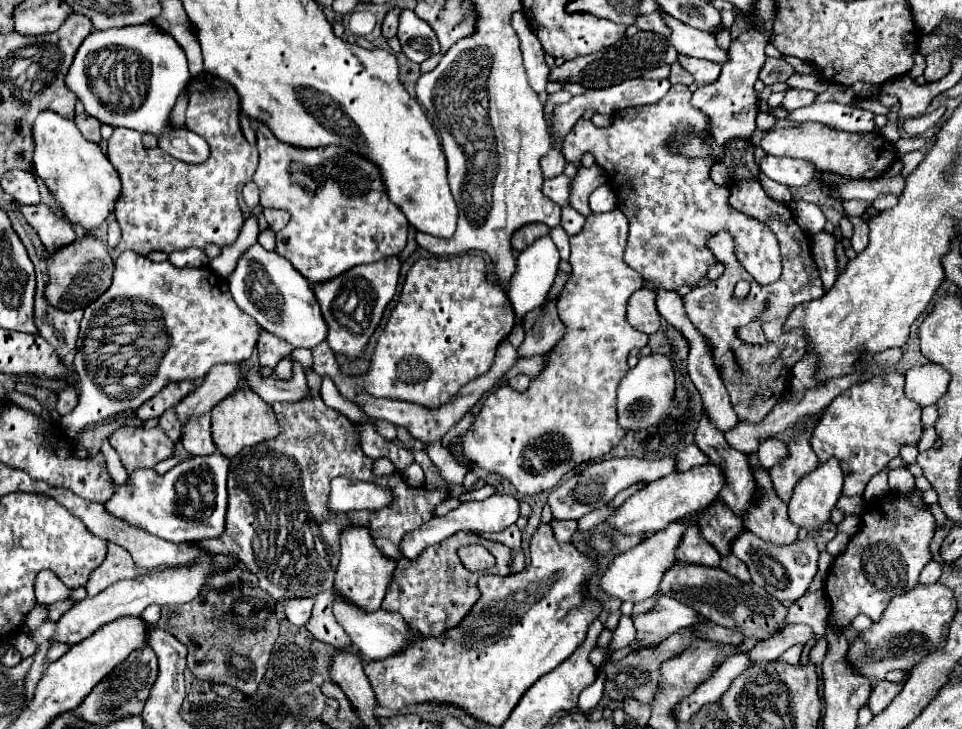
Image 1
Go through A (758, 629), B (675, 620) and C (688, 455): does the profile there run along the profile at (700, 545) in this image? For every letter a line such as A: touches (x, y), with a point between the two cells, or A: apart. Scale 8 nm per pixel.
A: touches (698, 565)
B: apart
C: apart

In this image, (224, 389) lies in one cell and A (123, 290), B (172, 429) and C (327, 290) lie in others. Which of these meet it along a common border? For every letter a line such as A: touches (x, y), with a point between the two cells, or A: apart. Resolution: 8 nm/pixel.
A: touches (214, 365)
B: touches (177, 416)
C: apart

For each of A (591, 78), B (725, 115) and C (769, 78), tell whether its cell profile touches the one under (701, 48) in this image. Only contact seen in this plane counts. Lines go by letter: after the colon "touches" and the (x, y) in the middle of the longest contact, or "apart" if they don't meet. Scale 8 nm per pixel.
A: touches (673, 46)
B: touches (728, 59)
C: apart

